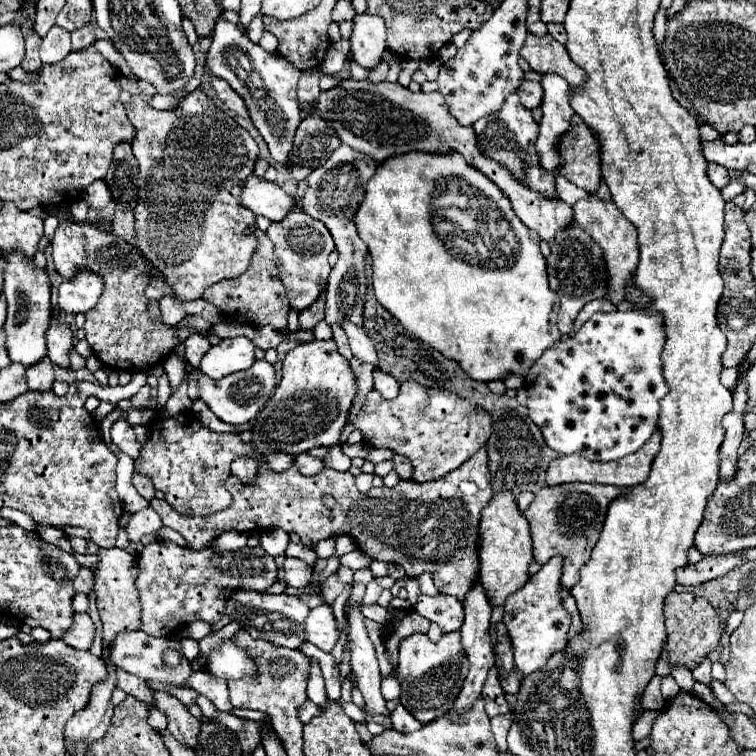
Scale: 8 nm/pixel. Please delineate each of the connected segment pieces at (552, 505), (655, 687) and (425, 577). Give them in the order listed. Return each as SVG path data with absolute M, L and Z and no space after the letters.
M561 484L553 488L545 486L535 494L535 500L525 510L523 516L531 528L535 562L543 566L553 556L563 558L563 576L559 584L563 592L571 590L579 582L579 568L585 564L585 560L589 560L589 554L599 540L609 502L625 492L625 488L597 484Z
M653 676L653 680L647 684L645 692L642 696L642 706L645 712L647 711L658 711L661 712L665 706L666 702L660 699L660 686L663 676Z
M424 572L423 574L416 577L416 579L420 585L420 590L421 592L423 592L423 594L427 594L427 596L437 596L437 594L439 594L439 590L435 588L431 573Z

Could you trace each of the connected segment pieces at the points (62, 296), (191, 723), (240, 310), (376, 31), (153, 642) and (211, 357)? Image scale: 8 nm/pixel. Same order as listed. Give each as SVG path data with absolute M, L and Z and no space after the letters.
M81 268L71 280L63 280L59 286L57 306L63 312L87 312L91 310L103 292L103 276Z
M151 688L151 694L153 694L153 700L155 700L155 706L167 714L167 730L179 740L179 742L185 742L189 746L195 746L197 742L197 732L201 728L201 722L197 718L193 718L187 710L187 706L171 696L169 692L163 692L163 690L153 690Z
M257 224L249 226L247 234L257 238L257 248L251 256L251 264L249 264L247 272L237 278L221 280L221 282L209 286L203 292L203 300L217 306L227 316L227 320L243 322L249 326L271 326L273 330L283 332L283 330L287 330L289 298L277 276L277 268L275 268L275 260L273 260L273 242L265 236L263 230L257 228Z
M355 14L351 34L353 60L365 68L375 68L385 52L387 26L381 16Z
M133 630L133 632L119 632L115 636L115 640L111 642L109 646L109 662L115 664L117 668L133 674L133 676L139 676L143 680L159 680L159 682L167 682L167 684L173 684L173 686L179 686L179 688L185 688L185 682L187 678L193 674L193 668L191 668L191 662L183 656L181 658L181 664L175 666L175 668L167 668L161 660L163 652L167 648L173 648L173 650L181 650L181 644L177 638L155 638L155 636L149 636L145 634L143 630Z
M245 336L225 338L207 350L199 368L209 378L221 380L233 372L249 368L255 362L253 350L255 350L255 344Z

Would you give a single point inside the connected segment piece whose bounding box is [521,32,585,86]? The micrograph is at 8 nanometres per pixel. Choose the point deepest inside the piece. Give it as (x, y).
(544, 54)

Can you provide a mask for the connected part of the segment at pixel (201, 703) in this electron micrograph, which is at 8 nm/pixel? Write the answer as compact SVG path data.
M199 696L197 698L197 706L201 708L203 716L207 716L207 718L215 718L219 714L219 710L215 708L215 704L211 700L207 700L207 696Z

